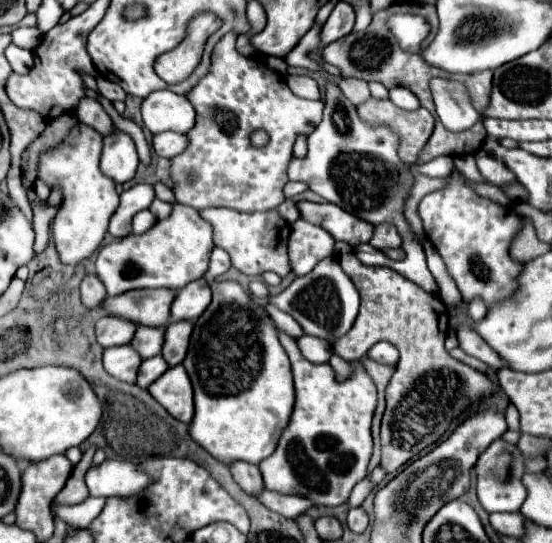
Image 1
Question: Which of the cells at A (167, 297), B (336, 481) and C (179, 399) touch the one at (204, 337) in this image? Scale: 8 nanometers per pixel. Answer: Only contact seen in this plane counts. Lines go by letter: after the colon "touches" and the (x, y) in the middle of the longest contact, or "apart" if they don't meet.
A: apart
B: touches (294, 396)
C: touches (192, 389)

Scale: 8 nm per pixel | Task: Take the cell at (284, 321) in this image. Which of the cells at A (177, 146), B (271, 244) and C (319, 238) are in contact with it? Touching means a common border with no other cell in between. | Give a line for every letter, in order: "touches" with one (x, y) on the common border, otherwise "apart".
A: apart
B: apart
C: apart

